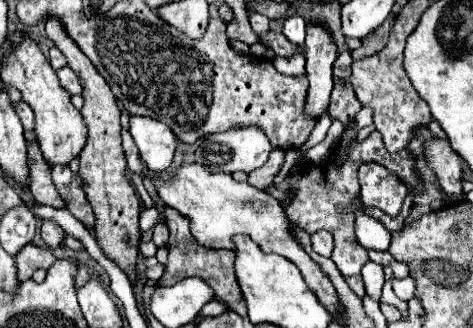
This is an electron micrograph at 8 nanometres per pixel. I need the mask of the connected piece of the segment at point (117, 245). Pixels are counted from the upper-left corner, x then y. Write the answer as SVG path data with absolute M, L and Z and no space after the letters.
M48 19L46 23L46 33L54 41L54 45L64 53L68 59L68 67L78 75L80 85L82 85L82 97L84 97L84 107L82 107L82 117L88 125L88 141L80 153L80 177L84 181L84 193L96 213L96 239L104 255L114 261L130 279L132 285L138 283L138 269L136 261L140 255L140 201L130 185L128 171L126 171L126 159L122 151L122 141L120 141L120 109L116 105L116 97L112 95L108 83L104 77L96 71L96 67L88 61L84 53L76 47L76 43L66 35L58 19Z

